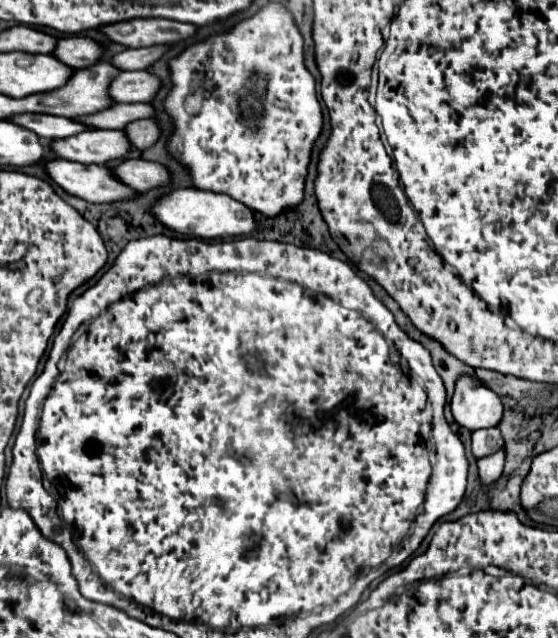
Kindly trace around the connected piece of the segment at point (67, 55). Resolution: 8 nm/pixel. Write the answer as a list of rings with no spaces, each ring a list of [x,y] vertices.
[[[66,36],[58,38],[58,44],[52,52],[52,56],[58,58],[62,64],[70,68],[80,68],[98,62],[104,50],[98,42],[94,42],[88,36]]]

